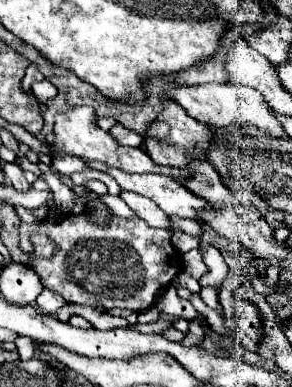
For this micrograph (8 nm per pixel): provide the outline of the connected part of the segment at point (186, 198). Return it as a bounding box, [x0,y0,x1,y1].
[85,162,209,228]

